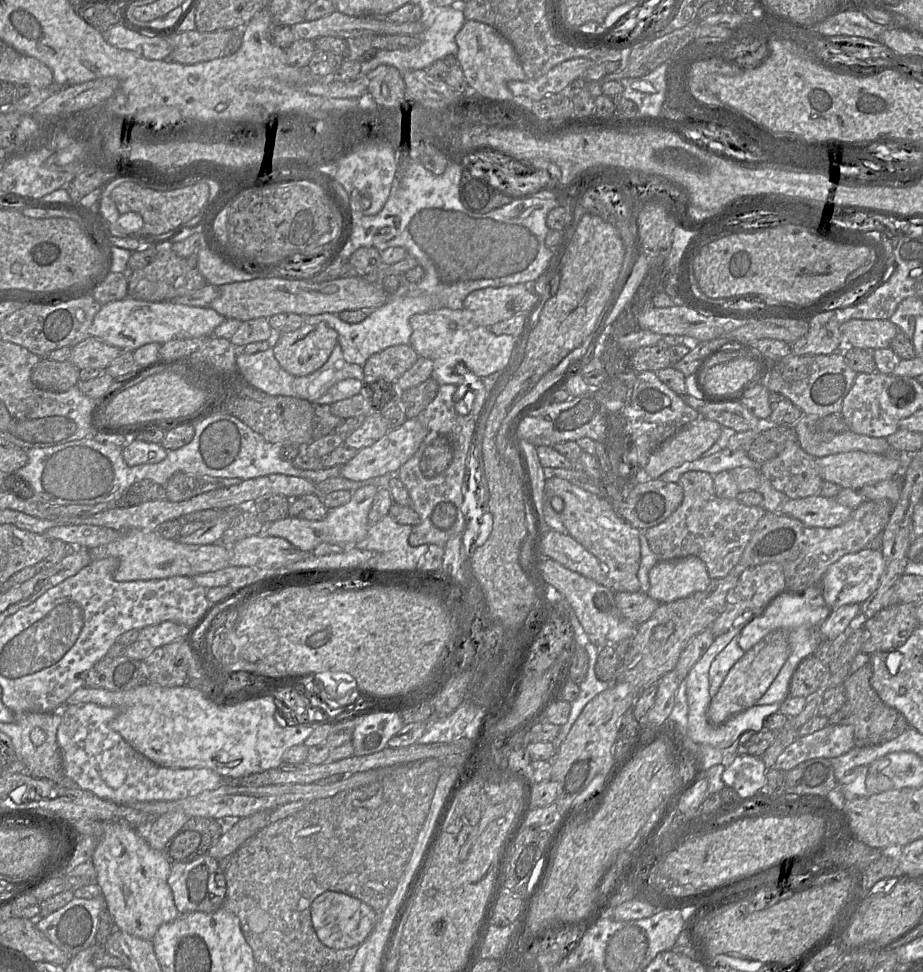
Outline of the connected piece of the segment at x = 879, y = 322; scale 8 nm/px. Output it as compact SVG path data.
M851 319L840 326L844 345L867 351L888 348L900 332L890 319Z

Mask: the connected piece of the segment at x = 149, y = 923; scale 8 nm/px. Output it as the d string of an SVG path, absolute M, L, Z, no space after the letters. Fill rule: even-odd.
M104 822L103 835L91 860L96 870L96 884L118 930L152 941L160 926L174 921L180 915L168 884L171 864L161 851L149 846L142 831L123 822Z

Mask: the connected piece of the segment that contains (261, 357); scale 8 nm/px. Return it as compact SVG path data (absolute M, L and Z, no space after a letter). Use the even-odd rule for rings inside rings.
M276 334L268 342L269 349L251 355L238 349L236 367L243 382L271 396L298 396L294 389L296 376L283 369L274 356Z

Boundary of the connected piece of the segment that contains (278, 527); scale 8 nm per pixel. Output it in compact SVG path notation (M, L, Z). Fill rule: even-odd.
M377 483L364 484L353 492L348 503L338 508L330 509L323 520L311 521L287 516L272 523L264 524L264 533L269 536L283 538L305 552L312 552L321 543L355 546L367 536L368 513L377 491Z

